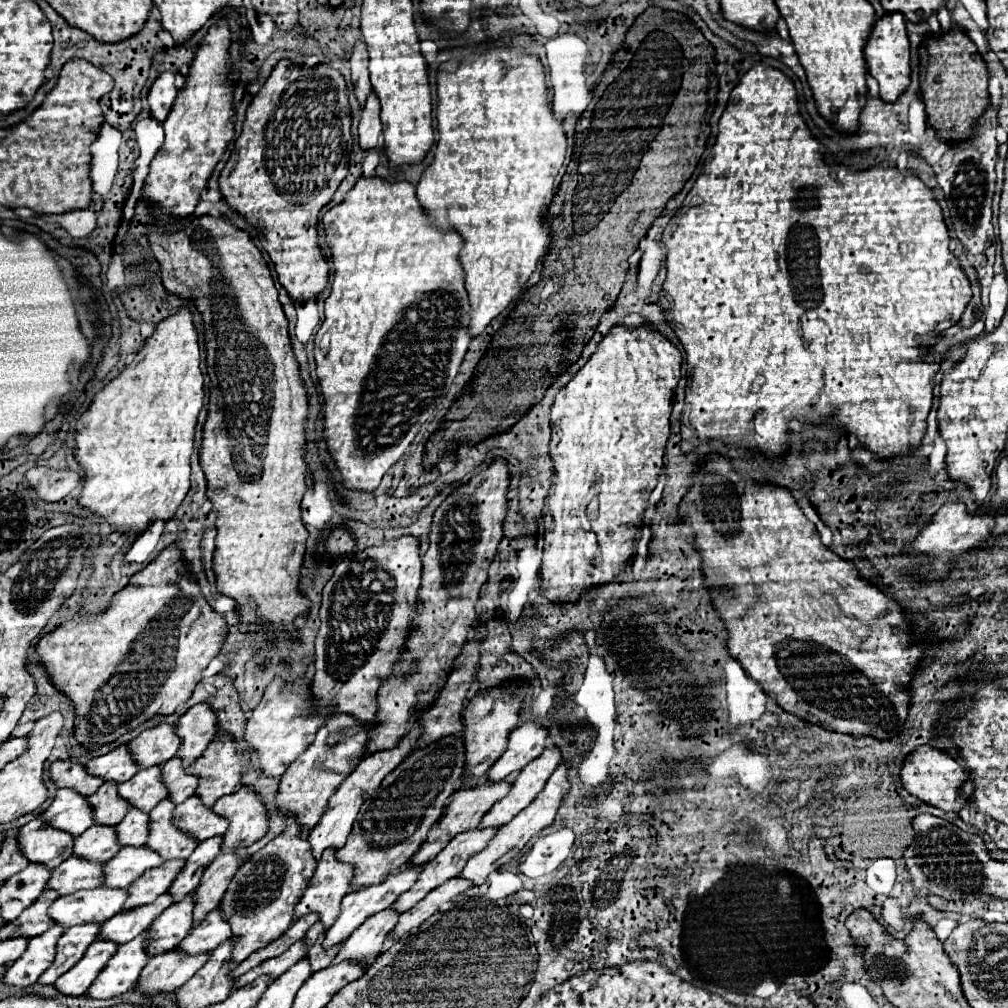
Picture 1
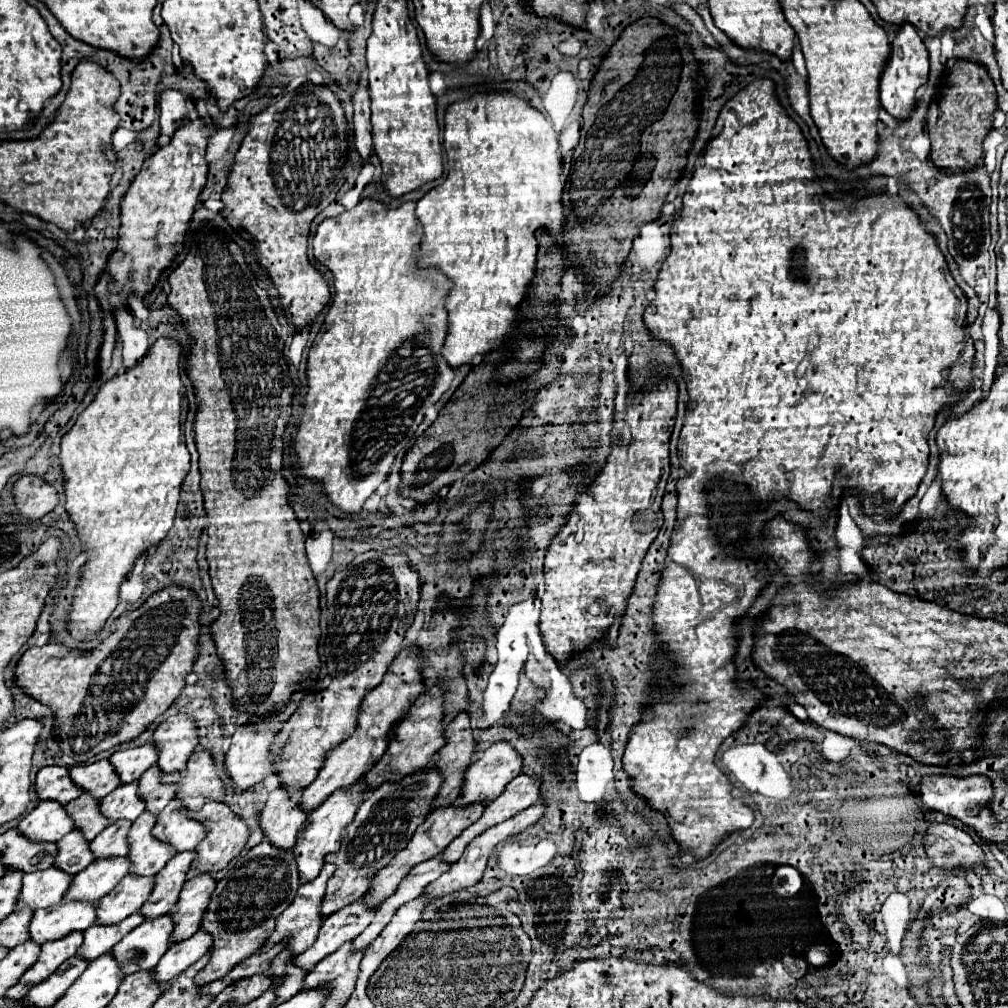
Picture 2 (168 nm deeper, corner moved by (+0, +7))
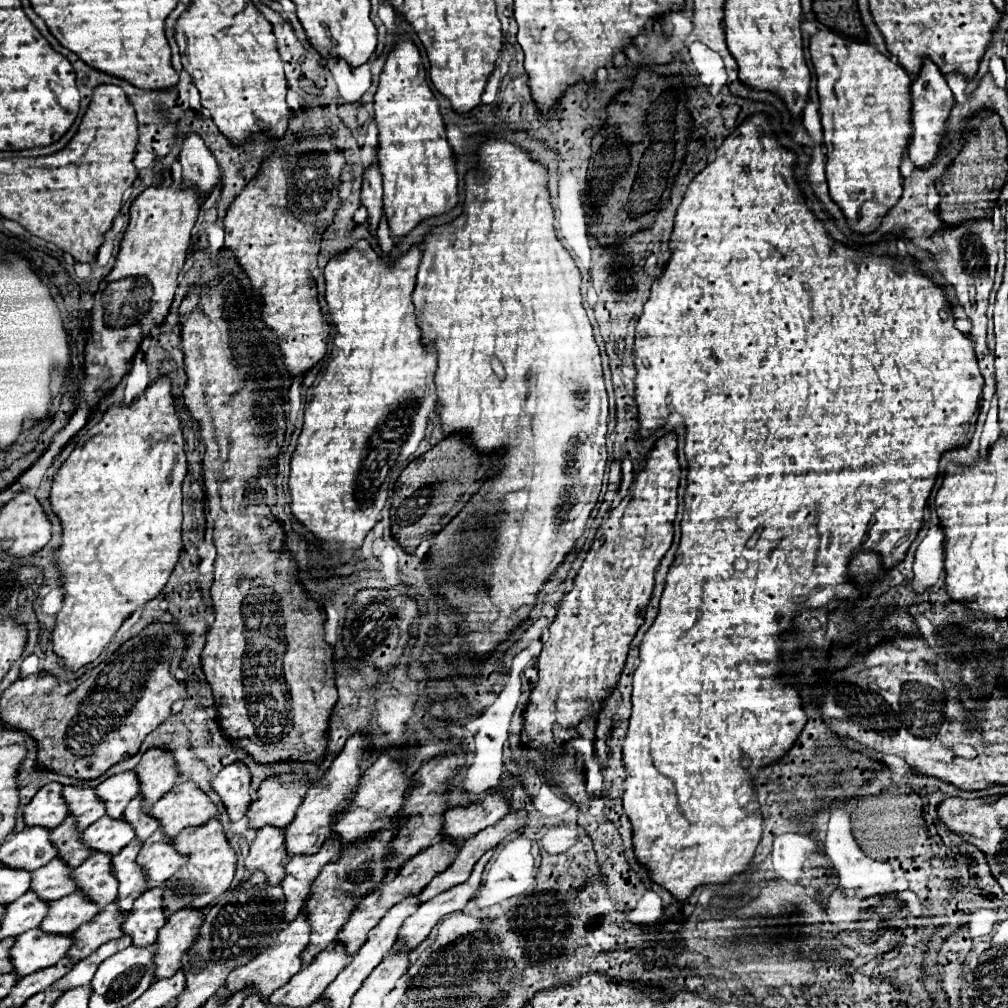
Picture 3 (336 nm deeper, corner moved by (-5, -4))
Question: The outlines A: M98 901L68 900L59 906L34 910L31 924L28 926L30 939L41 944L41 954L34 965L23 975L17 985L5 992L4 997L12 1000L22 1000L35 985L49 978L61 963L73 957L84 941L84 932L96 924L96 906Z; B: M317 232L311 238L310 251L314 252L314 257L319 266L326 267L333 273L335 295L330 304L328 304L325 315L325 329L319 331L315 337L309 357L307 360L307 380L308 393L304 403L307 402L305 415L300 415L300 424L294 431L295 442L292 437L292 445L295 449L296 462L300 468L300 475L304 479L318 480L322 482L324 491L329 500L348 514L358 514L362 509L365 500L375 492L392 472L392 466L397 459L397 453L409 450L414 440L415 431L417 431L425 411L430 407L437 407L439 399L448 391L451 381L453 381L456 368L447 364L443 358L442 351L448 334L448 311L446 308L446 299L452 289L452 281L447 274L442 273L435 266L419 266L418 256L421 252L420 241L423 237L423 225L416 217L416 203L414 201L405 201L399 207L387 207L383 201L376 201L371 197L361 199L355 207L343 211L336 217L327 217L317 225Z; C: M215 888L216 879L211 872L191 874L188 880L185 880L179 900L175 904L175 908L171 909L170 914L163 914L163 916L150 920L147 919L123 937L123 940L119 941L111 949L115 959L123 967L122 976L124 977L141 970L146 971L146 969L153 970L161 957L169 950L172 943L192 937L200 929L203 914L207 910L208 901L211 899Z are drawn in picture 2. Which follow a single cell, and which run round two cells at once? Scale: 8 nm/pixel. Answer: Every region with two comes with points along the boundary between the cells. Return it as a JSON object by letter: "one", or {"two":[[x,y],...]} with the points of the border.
{"A":{"two":[[83,932],[71,931],[58,939],[49,940],[41,944]]},"B":"one","C":{"two":[[171,914],[173,928],[169,939],[172,942]]}}

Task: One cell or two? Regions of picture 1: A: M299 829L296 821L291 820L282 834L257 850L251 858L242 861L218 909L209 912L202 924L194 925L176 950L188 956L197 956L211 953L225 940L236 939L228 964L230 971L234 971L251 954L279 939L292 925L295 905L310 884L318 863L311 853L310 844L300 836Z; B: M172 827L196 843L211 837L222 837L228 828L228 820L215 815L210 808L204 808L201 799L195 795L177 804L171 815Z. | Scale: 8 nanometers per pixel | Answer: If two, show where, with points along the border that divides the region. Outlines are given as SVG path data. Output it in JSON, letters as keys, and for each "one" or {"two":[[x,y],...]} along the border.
{"A":{"two":[[218,908],[221,917],[230,928],[231,938]]},"B":"one"}

